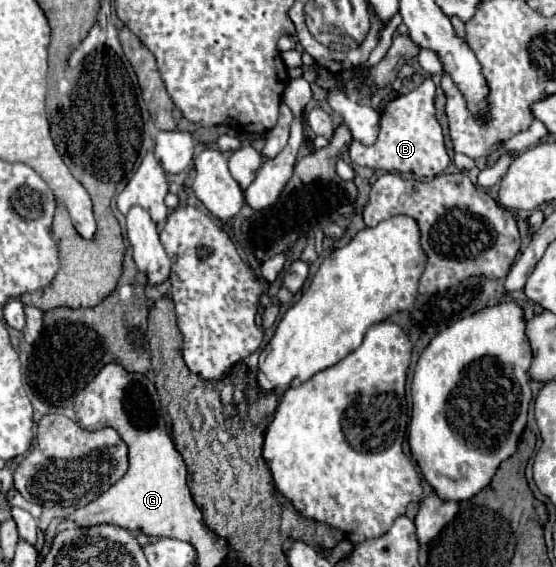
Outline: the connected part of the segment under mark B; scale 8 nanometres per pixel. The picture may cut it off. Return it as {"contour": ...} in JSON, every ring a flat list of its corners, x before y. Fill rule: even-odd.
{"contour":[[427,77,417,89,395,97,381,115,381,127,377,141,373,145,363,145,353,141,349,147,349,159,355,165,371,167,377,171,399,171,401,175,415,177,435,177,447,169,451,163,445,145,441,125,435,117,435,83]]}

